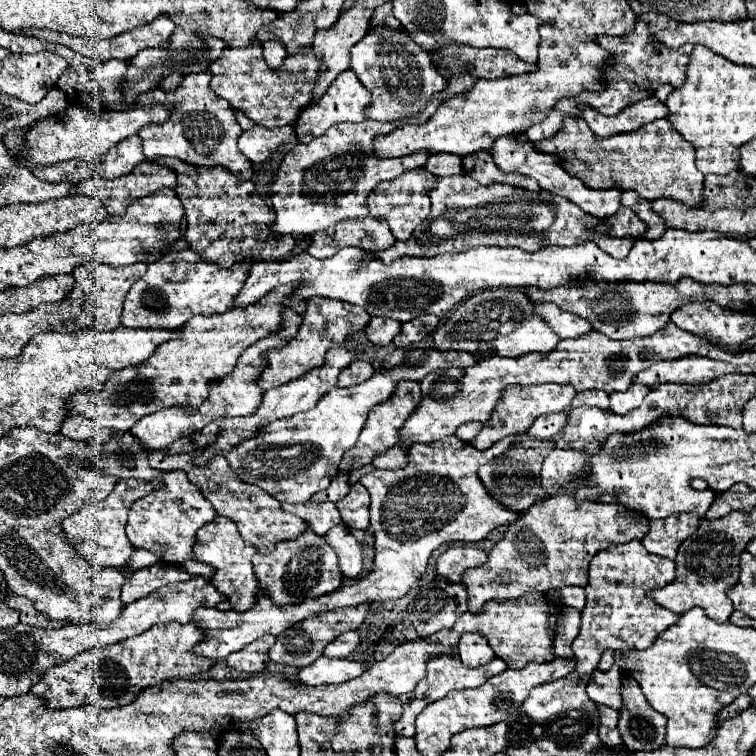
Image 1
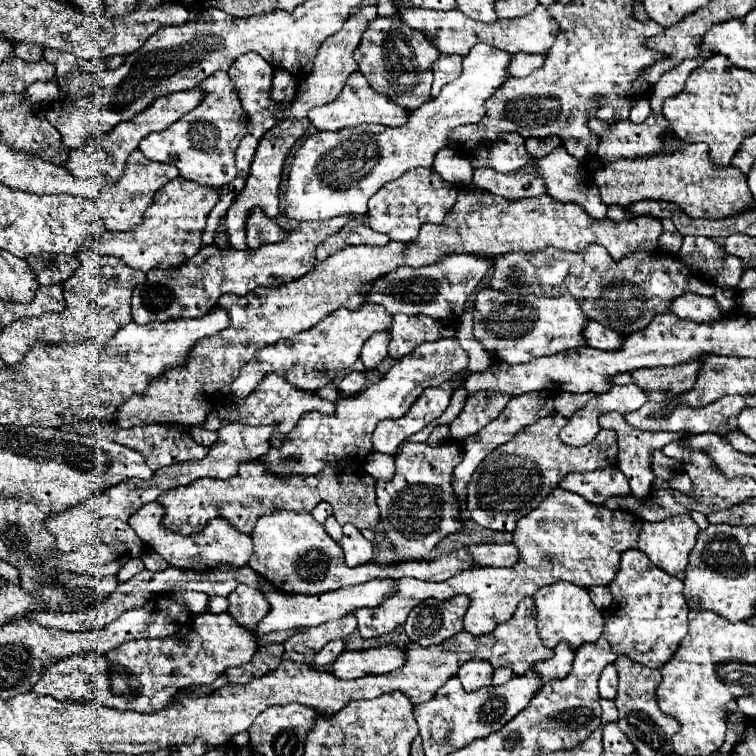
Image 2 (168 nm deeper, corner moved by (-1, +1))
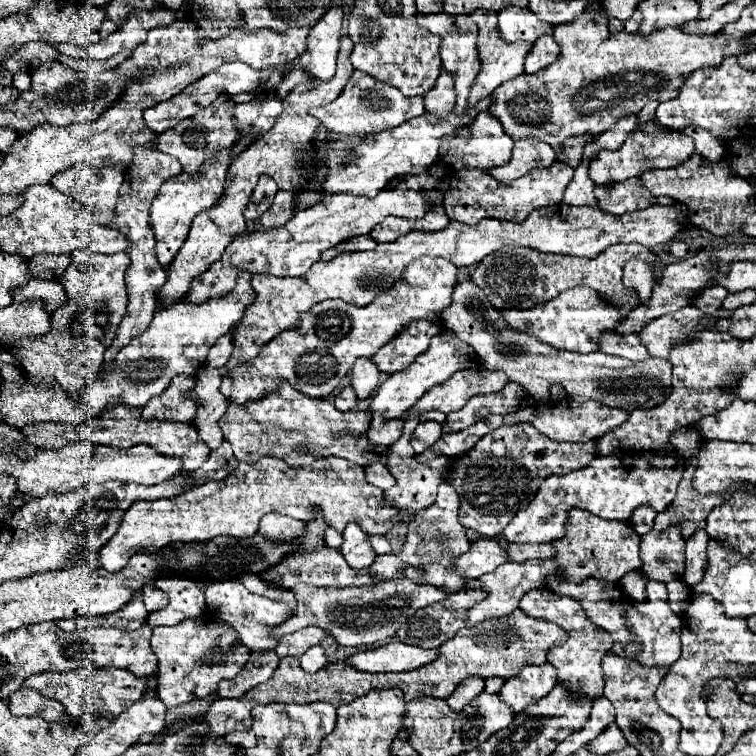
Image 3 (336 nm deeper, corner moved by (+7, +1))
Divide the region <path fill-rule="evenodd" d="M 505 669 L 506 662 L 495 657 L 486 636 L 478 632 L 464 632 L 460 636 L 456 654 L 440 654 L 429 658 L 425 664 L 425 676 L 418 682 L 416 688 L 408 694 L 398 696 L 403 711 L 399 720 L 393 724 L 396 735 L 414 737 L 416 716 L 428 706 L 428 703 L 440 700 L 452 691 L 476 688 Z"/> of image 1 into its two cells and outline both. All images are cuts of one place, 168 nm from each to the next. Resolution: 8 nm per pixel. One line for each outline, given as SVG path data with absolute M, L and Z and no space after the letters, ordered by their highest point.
M464 632L460 636L458 655L463 664L472 668L483 666L495 657L487 637L478 632Z
M458 652L456 654L440 654L429 658L425 664L425 676L418 682L416 688L412 689L412 692L408 692L408 694L398 696L399 704L401 704L403 711L399 720L393 724L396 735L414 737L416 716L428 706L428 703L440 700L440 698L444 698L452 691L476 688L505 669L507 669L506 662L497 657L476 668L467 667L463 664Z

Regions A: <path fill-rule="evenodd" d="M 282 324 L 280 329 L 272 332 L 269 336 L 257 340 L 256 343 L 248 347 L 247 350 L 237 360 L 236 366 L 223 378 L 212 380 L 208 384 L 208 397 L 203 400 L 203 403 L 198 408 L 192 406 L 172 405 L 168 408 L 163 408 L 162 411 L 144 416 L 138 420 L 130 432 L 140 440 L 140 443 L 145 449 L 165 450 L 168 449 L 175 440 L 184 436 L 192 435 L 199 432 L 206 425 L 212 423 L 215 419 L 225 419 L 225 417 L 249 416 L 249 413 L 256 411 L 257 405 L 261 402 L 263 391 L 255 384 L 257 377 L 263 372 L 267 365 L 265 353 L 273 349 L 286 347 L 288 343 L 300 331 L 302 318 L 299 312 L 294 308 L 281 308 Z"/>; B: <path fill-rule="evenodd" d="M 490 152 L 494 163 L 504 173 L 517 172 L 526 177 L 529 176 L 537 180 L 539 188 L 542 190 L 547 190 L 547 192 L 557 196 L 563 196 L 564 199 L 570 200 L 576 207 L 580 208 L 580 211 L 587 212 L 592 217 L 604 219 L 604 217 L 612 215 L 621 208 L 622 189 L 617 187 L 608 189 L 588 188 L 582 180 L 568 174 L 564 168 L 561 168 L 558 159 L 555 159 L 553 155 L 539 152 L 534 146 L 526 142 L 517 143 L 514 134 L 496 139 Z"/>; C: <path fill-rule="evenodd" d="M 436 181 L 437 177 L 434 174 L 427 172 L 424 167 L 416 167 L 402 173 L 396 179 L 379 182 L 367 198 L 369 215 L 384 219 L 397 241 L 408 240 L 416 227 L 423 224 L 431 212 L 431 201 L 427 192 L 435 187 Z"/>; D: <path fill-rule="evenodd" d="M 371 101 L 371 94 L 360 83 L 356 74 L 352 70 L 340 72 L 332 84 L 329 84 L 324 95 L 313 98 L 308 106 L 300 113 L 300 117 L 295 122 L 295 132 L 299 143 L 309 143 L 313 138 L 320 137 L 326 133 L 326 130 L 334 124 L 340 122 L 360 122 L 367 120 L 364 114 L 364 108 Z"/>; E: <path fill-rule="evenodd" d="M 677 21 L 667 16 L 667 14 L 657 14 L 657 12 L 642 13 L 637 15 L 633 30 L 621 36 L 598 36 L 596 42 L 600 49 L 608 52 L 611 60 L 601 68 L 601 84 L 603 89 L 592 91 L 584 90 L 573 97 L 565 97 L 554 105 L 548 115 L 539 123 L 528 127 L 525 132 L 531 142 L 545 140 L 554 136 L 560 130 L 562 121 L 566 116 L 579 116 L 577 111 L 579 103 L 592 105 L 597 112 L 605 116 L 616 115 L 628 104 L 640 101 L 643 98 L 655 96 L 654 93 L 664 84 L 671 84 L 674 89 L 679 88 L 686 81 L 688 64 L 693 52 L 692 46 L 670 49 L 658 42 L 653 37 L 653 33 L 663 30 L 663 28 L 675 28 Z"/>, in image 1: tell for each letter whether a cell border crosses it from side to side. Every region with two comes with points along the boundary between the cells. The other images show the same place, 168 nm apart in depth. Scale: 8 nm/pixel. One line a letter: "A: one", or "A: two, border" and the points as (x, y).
A: one
B: one
C: one
D: one
E: one

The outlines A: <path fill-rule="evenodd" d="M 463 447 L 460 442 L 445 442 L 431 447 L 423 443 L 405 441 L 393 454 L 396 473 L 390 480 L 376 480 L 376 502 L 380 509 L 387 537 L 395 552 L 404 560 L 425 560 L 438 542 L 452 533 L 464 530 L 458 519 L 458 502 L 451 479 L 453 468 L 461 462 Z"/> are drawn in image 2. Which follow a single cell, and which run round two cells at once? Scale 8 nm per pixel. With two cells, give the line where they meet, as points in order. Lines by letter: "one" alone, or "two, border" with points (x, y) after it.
A: one

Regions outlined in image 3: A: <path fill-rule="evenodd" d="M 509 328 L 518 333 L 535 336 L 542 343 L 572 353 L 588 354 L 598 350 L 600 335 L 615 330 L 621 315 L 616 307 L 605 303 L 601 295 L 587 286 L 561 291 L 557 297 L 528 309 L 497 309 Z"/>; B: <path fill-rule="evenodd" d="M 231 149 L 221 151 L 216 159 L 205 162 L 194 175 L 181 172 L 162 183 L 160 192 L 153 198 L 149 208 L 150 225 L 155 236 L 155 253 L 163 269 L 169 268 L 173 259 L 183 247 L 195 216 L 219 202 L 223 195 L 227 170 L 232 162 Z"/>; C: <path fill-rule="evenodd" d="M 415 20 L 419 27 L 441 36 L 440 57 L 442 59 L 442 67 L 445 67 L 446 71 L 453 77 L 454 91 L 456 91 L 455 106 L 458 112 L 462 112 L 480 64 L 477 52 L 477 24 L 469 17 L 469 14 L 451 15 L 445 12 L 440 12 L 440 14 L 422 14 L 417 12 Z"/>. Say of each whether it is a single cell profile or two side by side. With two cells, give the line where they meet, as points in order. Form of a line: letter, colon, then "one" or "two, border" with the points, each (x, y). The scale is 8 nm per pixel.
A: one
B: one
C: one

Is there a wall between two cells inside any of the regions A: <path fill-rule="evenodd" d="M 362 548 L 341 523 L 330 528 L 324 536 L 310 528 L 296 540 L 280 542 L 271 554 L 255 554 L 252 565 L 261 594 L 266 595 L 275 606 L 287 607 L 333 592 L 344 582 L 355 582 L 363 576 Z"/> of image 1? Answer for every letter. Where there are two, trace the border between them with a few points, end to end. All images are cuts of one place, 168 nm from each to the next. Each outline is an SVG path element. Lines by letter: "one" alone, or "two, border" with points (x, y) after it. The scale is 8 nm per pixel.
A: two, border (323, 536), (323, 539), (336, 554), (340, 577), (344, 581)

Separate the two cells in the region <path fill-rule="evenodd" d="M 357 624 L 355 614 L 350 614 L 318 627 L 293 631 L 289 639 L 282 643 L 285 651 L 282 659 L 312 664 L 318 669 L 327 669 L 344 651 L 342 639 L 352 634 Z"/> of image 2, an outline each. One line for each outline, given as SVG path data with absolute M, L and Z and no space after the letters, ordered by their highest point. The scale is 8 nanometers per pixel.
M350 614L343 616L342 619L323 623L318 627L307 627L293 631L290 634L289 639L287 639L285 643L282 643L285 651L282 659L299 663L312 664L313 656L316 655L320 649L323 649L327 643L335 640L342 640L344 637L352 634L352 631L356 630L357 624L358 621L355 618L355 614Z
M335 640L327 643L323 649L320 649L316 655L313 656L312 666L318 669L327 669L332 666L339 654L344 651L344 643L342 640Z

